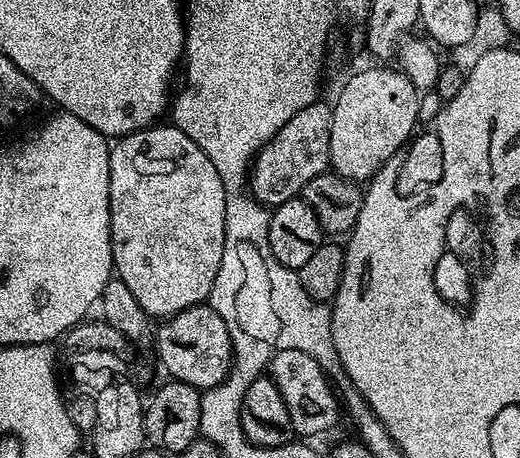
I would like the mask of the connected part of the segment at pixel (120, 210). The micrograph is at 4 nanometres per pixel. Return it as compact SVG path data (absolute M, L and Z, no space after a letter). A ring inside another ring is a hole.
M158 122L151 128L144 128L138 132L129 132L120 137L110 147L110 242L113 251L113 267L116 279L121 280L131 294L135 294L135 302L143 306L143 310L151 318L168 318L187 310L196 304L206 303L211 294L211 286L215 286L215 274L219 274L219 266L223 262L223 242L225 241L225 187L219 170L215 170L211 158L183 134L183 130L170 126L165 122Z

